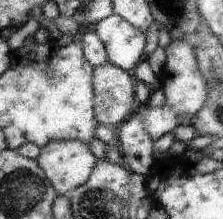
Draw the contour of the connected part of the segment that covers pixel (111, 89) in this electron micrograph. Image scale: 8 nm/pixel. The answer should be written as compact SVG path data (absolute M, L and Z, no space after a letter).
M111 63L95 67L95 74L92 78L96 93L96 118L99 124L117 128L117 124L123 124L133 114L133 82L131 76L121 67L115 68Z

